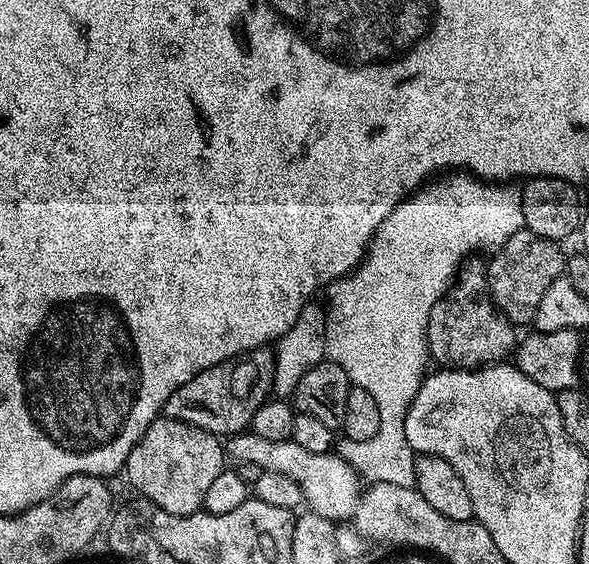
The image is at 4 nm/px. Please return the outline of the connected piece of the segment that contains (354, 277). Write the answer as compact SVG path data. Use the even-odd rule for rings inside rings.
M444 174L404 197L376 228L368 251L357 268L347 276L327 285L326 303L326 356L331 363L346 370L349 381L355 387L366 390L374 402L378 402L380 429L374 438L366 442L351 442L342 455L357 474L365 476L368 484L388 482L394 486L414 485L416 456L406 442L404 419L414 394L430 364L426 326L428 315L438 298L456 279L461 264L481 248L491 254L502 247L514 234L524 228L519 187L508 182L485 182L471 174Z

